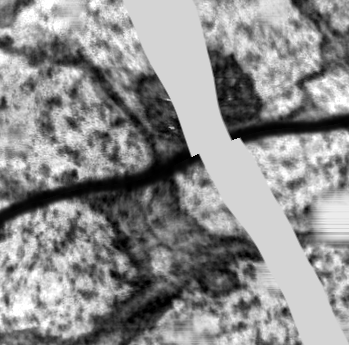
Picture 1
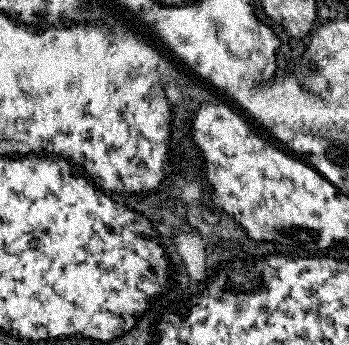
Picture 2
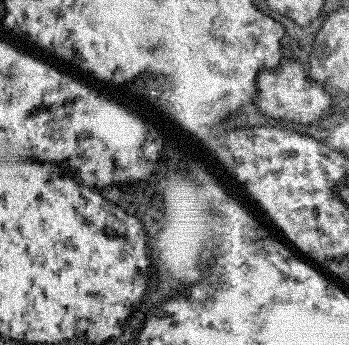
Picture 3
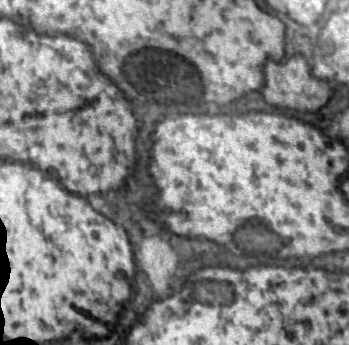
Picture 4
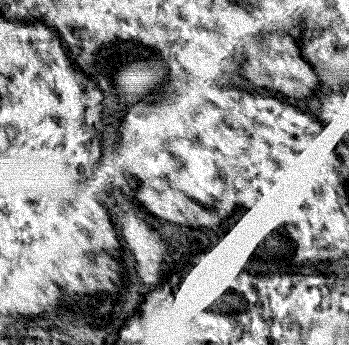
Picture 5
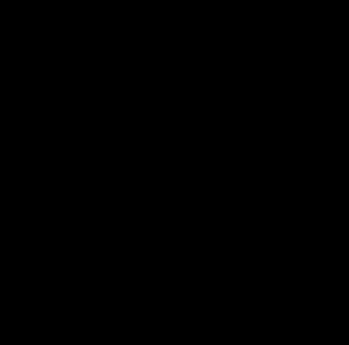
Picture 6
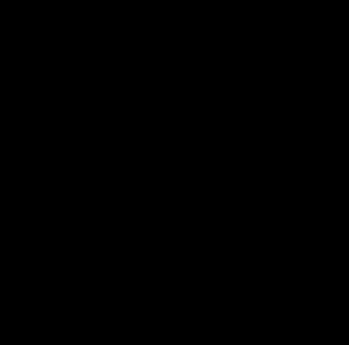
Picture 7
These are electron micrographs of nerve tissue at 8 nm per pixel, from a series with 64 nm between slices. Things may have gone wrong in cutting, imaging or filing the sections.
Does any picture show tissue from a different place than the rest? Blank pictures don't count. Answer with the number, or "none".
none

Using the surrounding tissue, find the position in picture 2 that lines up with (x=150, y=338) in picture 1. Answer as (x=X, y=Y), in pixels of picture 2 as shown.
(x=187, y=338)

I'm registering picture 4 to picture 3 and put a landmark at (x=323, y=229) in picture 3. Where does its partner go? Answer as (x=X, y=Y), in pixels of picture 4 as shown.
(x=330, y=227)

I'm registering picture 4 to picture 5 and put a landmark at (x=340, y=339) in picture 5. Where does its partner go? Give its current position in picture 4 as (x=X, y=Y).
(x=322, y=334)

